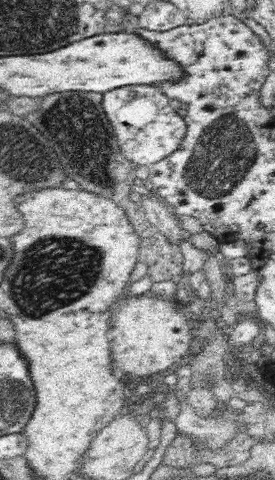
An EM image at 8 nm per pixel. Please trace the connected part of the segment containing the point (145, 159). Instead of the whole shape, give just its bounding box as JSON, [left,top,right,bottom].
[103,85,187,167]

